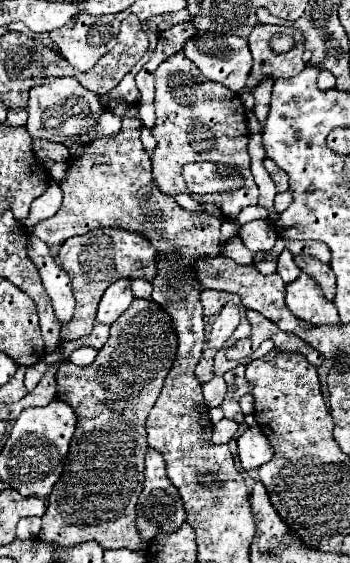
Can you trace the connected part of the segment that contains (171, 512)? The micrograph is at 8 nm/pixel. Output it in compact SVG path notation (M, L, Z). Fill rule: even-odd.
M149 449L147 457L145 457L145 487L143 487L143 493L139 495L139 503L137 503L137 525L143 533L143 539L151 541L157 533L173 533L183 523L185 523L183 499L167 477L165 459L159 451Z

